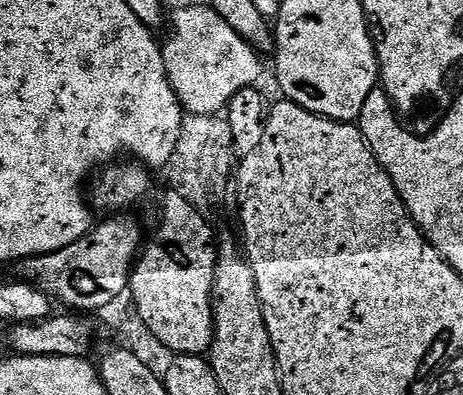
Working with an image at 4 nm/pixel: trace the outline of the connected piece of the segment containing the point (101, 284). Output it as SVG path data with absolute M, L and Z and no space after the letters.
M113 214L108 218L109 220L105 220L102 222L94 223L94 226L90 232L84 236L83 238L79 238L79 242L71 242L71 246L63 246L63 250L55 250L51 254L47 254L46 256L32 256L30 260L20 261L19 268L21 268L21 273L19 273L20 279L25 282L35 282L37 287L41 289L42 292L46 292L50 298L54 301L57 300L61 304L66 304L66 309L76 310L81 314L97 314L100 313L100 310L103 306L107 306L107 302L112 302L113 299L116 298L117 295L123 294L127 291L129 286L129 277L133 275L133 266L137 262L137 258L139 253L143 248L143 236L141 240L141 224L136 220L135 217L129 216L133 214Z

